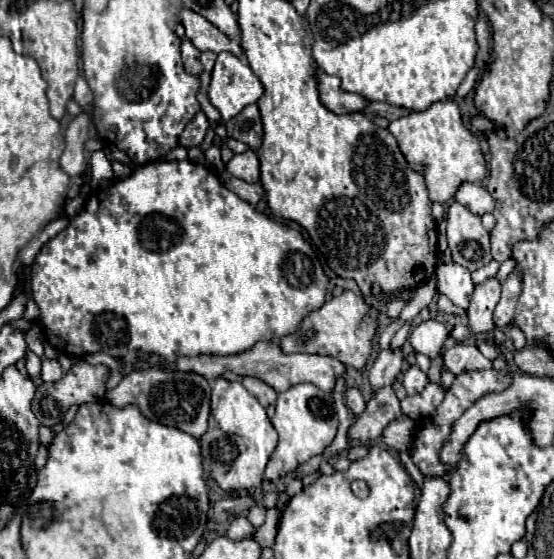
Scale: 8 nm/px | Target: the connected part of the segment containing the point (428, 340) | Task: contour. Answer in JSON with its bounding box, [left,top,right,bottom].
[408,320,448,358]

